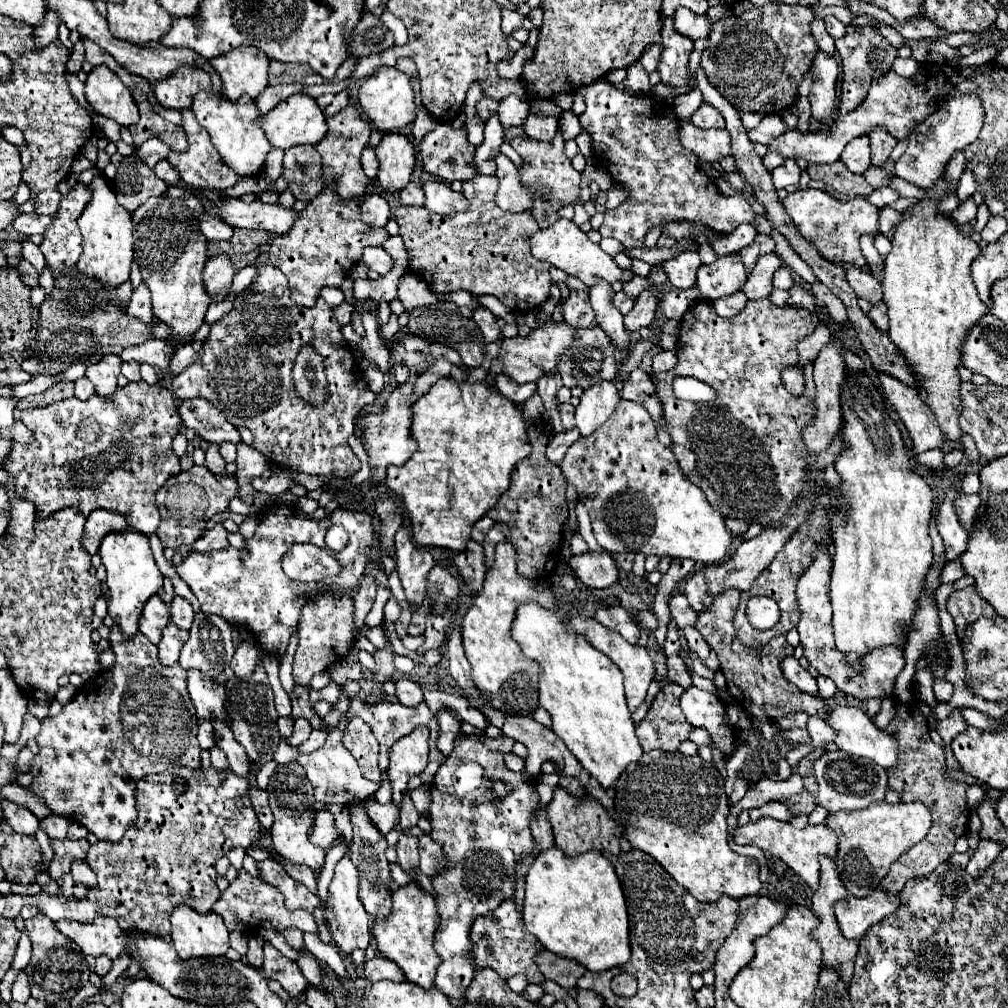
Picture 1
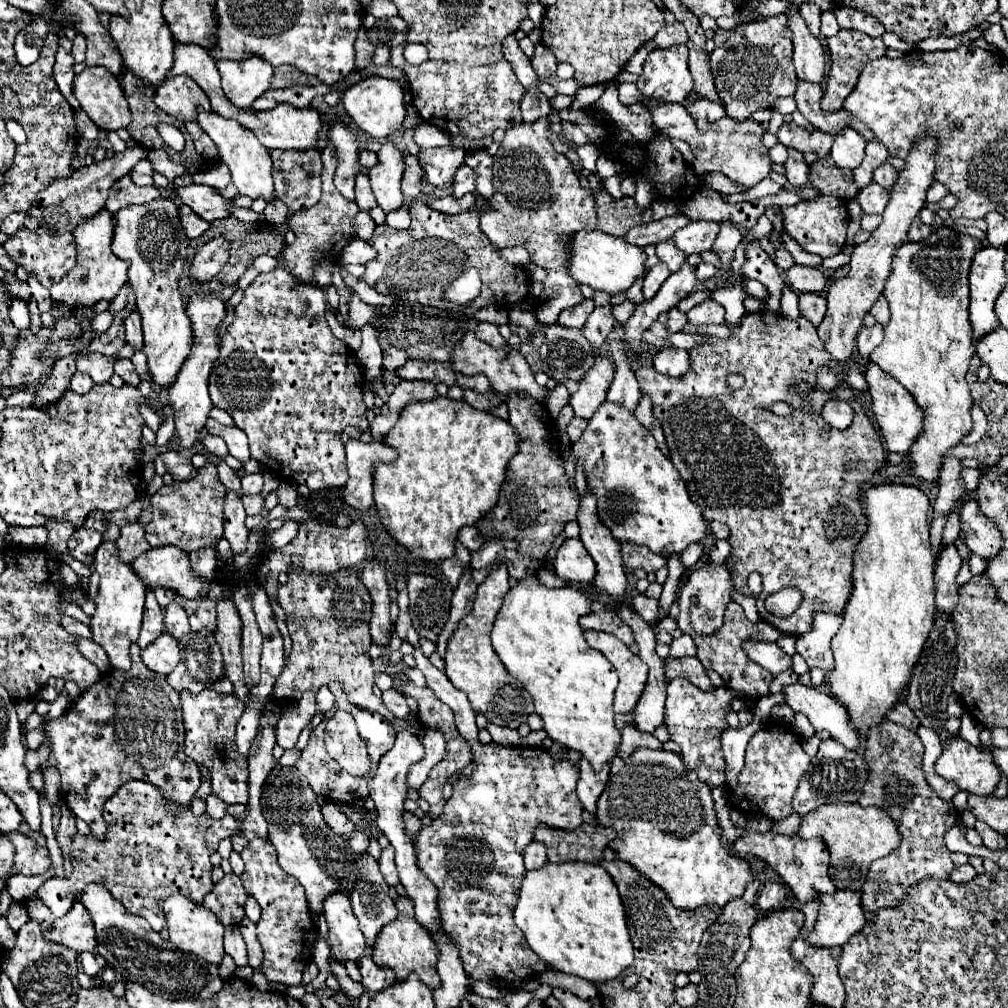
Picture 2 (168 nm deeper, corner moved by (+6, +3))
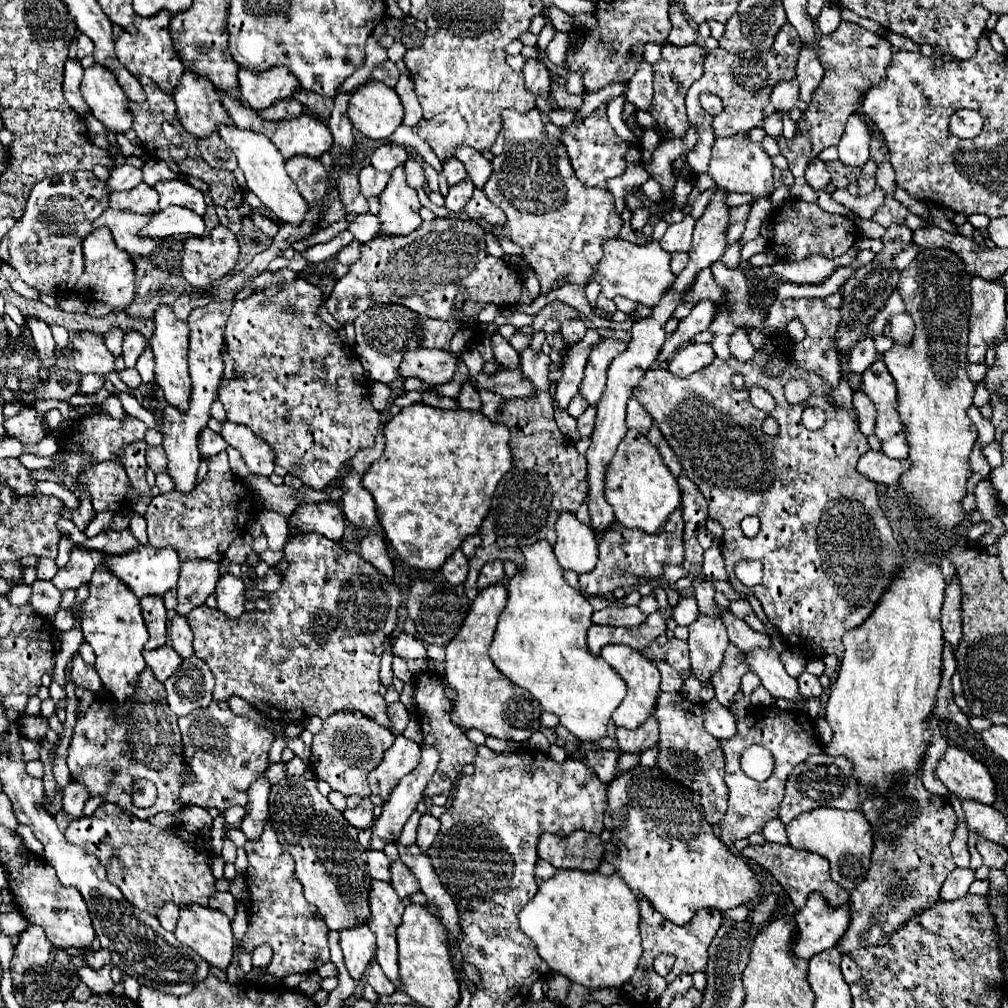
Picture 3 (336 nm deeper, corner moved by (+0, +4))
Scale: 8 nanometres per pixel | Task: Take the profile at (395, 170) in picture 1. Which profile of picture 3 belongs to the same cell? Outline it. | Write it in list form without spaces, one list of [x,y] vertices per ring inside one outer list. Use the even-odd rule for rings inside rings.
[[[403,165],[391,171],[391,179],[385,191],[381,193],[379,201],[381,201],[379,219],[383,221],[381,233],[407,235],[421,225],[419,217],[421,203],[417,199],[417,191],[407,185],[407,175]]]

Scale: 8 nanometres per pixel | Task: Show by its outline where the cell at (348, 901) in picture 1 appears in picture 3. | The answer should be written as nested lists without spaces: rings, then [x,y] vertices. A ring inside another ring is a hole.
[[[365,923],[355,925],[355,929],[341,929],[339,935],[347,971],[353,979],[359,979],[369,961],[375,957],[375,935]]]

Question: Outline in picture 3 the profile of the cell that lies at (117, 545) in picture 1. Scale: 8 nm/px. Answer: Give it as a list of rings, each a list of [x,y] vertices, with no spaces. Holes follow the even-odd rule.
[[[99,565],[95,569],[91,579],[91,595],[85,599],[85,603],[111,603],[101,607],[95,613],[89,613],[89,619],[85,623],[85,607],[83,607],[83,635],[87,635],[87,643],[93,647],[97,661],[95,669],[103,681],[103,685],[115,695],[117,701],[125,701],[135,693],[135,683],[139,673],[143,671],[143,645],[149,639],[143,611],[139,605],[139,599],[107,569],[107,565]]]

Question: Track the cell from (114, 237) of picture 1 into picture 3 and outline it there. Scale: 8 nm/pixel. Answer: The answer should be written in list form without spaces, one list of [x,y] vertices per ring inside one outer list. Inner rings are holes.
[[[105,227],[91,231],[83,239],[83,255],[85,255],[85,271],[77,281],[77,285],[73,287],[73,291],[89,301],[101,301],[111,305],[113,309],[125,309],[135,297],[135,265],[131,255],[115,245],[111,231]]]

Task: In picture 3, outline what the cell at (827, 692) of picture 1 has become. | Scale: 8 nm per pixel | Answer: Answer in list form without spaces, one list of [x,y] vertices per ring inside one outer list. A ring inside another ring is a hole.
[[[719,701],[705,703],[705,729],[717,739],[729,739],[737,733],[737,723],[727,707],[719,705]]]

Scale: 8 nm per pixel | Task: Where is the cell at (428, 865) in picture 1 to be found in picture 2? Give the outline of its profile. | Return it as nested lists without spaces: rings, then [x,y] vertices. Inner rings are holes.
[[[397,580],[397,592],[399,618],[395,634],[413,644],[417,668],[425,674],[427,686],[437,698],[453,710],[455,726],[469,742],[475,762],[471,776],[461,776],[453,782],[453,794],[445,804],[451,808],[445,808],[443,814],[415,838],[417,860],[425,876],[439,886],[443,930],[459,946],[465,972],[475,980],[505,980],[511,986],[519,986],[523,980],[535,978],[547,968],[547,964],[529,950],[525,936],[513,922],[513,910],[525,876],[523,850],[533,841],[537,826],[571,832],[583,824],[583,806],[575,792],[579,770],[567,760],[555,762],[543,748],[523,750],[521,746],[481,744],[469,698],[453,688],[445,672],[439,672],[419,650],[419,638],[409,618],[405,580]]]

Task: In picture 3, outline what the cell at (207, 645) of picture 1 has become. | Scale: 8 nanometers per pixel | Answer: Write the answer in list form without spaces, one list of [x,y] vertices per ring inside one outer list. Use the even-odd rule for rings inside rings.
[[[201,657],[183,659],[179,669],[165,681],[167,703],[175,715],[187,715],[193,709],[207,707],[213,699],[213,673]]]

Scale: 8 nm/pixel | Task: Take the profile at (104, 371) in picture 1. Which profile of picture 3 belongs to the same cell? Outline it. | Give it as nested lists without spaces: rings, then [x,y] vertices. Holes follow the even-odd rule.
[[[81,331],[73,339],[73,361],[79,373],[107,375],[115,371],[115,357],[105,347],[101,335],[93,331]]]

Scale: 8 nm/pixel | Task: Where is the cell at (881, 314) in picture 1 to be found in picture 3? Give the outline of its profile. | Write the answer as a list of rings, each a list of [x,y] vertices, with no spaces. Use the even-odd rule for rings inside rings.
[[[865,337],[851,349],[849,359],[847,359],[847,369],[853,373],[863,373],[871,363],[875,363],[875,359],[877,359],[875,339]]]

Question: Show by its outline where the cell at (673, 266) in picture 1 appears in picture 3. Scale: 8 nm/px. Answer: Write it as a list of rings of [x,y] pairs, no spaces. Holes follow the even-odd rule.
[[[685,215],[683,221],[669,225],[667,233],[663,235],[663,239],[659,241],[659,245],[667,251],[667,253],[687,253],[691,247],[691,233],[693,233],[693,225],[695,219],[691,215]]]

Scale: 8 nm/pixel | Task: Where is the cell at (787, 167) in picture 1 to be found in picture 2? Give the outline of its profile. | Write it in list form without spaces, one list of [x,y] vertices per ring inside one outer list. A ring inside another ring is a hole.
[[[787,148],[789,152],[789,158],[785,162],[785,168],[787,168],[787,180],[793,188],[803,188],[807,182],[809,182],[809,164],[805,162],[803,154],[795,148]]]

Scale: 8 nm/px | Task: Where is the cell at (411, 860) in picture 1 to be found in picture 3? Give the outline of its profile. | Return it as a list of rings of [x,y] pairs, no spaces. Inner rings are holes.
[[[401,861],[391,863],[391,887],[397,891],[399,897],[407,897],[419,891],[419,883]]]

